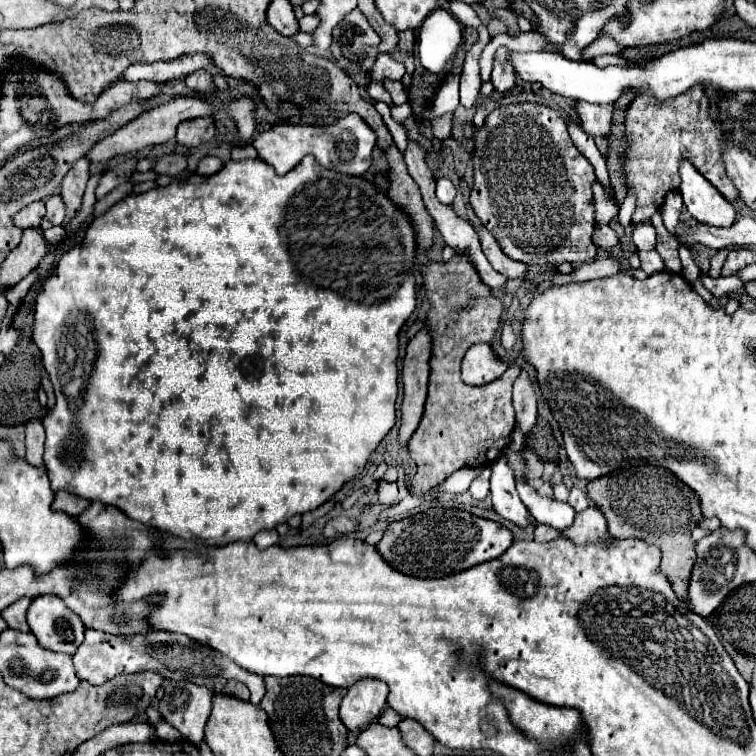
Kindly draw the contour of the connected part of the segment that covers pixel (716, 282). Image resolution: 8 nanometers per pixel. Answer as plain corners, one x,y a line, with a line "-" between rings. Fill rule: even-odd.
701,275
703,279
703,285
713,293
715,299
723,299
723,297
729,297
733,293
737,293
739,289
745,287
745,283
739,279
739,277
717,277
717,279
711,279
707,275

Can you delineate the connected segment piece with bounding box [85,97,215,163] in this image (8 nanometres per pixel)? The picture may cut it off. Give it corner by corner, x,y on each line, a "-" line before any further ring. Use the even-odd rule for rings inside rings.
179,97
179,99
173,99
173,101
167,101
163,105
157,105
153,107
151,111
143,113
141,117
137,117
135,121
127,123
125,127
121,127
119,131
107,135
103,141
97,141
87,153
85,157
91,161
91,163
105,163
109,161
111,157
115,155
123,155
123,153
131,153
131,151
139,151
147,145
157,145
157,143
167,143
169,139
175,137
175,131
177,131
177,125
185,119
193,119
193,117
201,117
201,115
209,115
213,113
215,109
209,105
209,101
203,101
203,99
189,99
189,97

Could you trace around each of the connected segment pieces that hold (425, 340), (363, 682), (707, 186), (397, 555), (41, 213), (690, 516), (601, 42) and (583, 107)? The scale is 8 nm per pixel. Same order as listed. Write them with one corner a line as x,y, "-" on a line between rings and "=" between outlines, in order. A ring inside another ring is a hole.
423,327
407,345
407,355
403,359
403,405
401,405
401,443
407,443
417,429
429,383
429,359
431,359
431,335
=
359,679
341,701
341,721
349,731
361,731
373,723
385,707
387,685
379,679
=
689,161
681,163
679,173
683,179
679,191
693,219
703,225
731,227
735,221
733,205
=
427,509
413,517
393,521
383,539
375,545
379,555
397,571
413,577
447,577
461,573
473,565
497,559
513,543
513,535
507,527
479,519
471,513
457,509
=
37,201
35,205
27,205
15,215
15,225
19,225
21,229
35,229
37,225
41,225
43,217
45,217
45,203
=
641,465
599,477
587,485
587,495
605,515
611,537
639,537
661,549
663,575
669,577
677,597
687,601
687,587
695,563
695,541
691,539
691,531
703,519
699,497
669,469
657,465
=
599,37
595,43
591,43
587,49
585,49
585,57
597,57
597,55
621,55
625,49
615,43
613,39
609,37
=
575,101
577,109
577,125
591,135
591,137
603,137
607,139
611,135
613,127
613,105
591,105
585,101

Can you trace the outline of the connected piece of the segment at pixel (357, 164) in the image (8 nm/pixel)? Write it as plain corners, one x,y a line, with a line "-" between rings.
347,115
329,127
291,125
291,123
273,125
253,139
253,147
257,149
259,157
265,163
275,167
277,175
285,175
287,171
291,171
305,155
313,155
325,169
333,169
337,173
347,175
363,175
373,165
375,133
367,129
367,123
361,117

